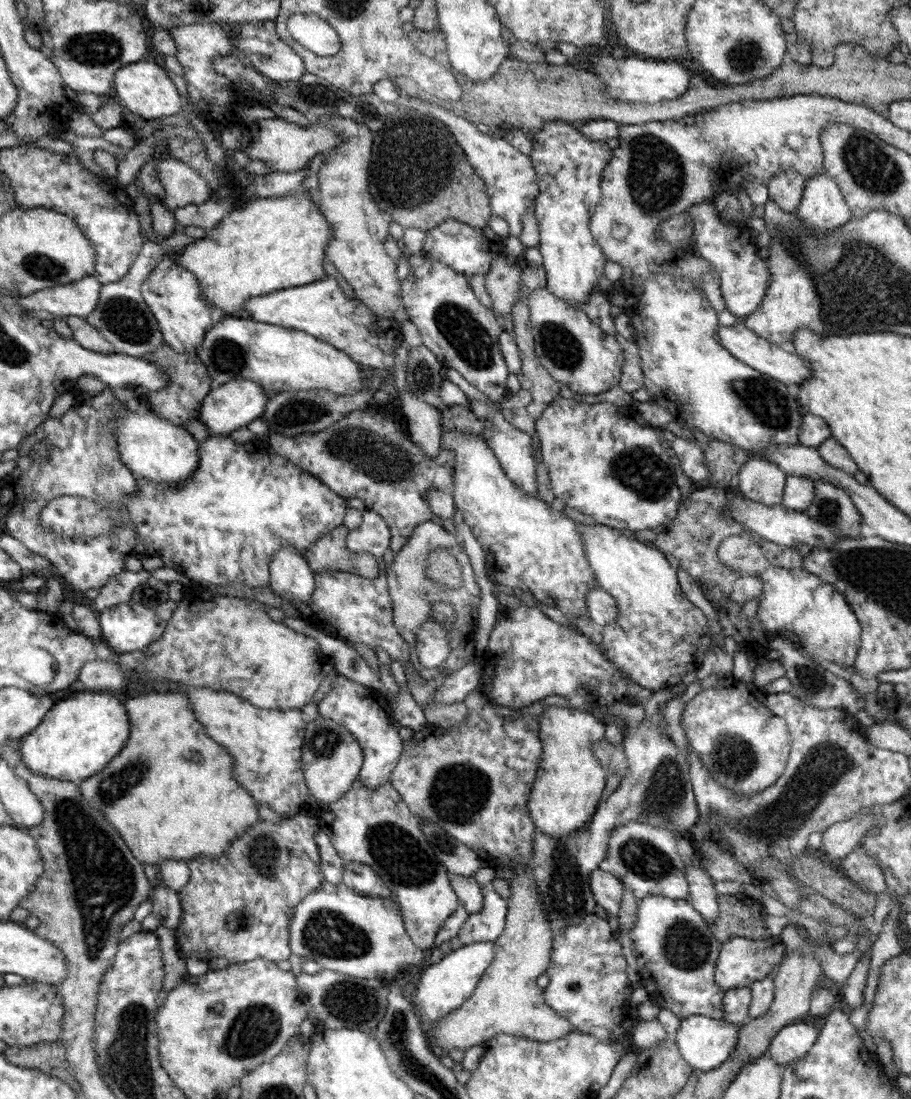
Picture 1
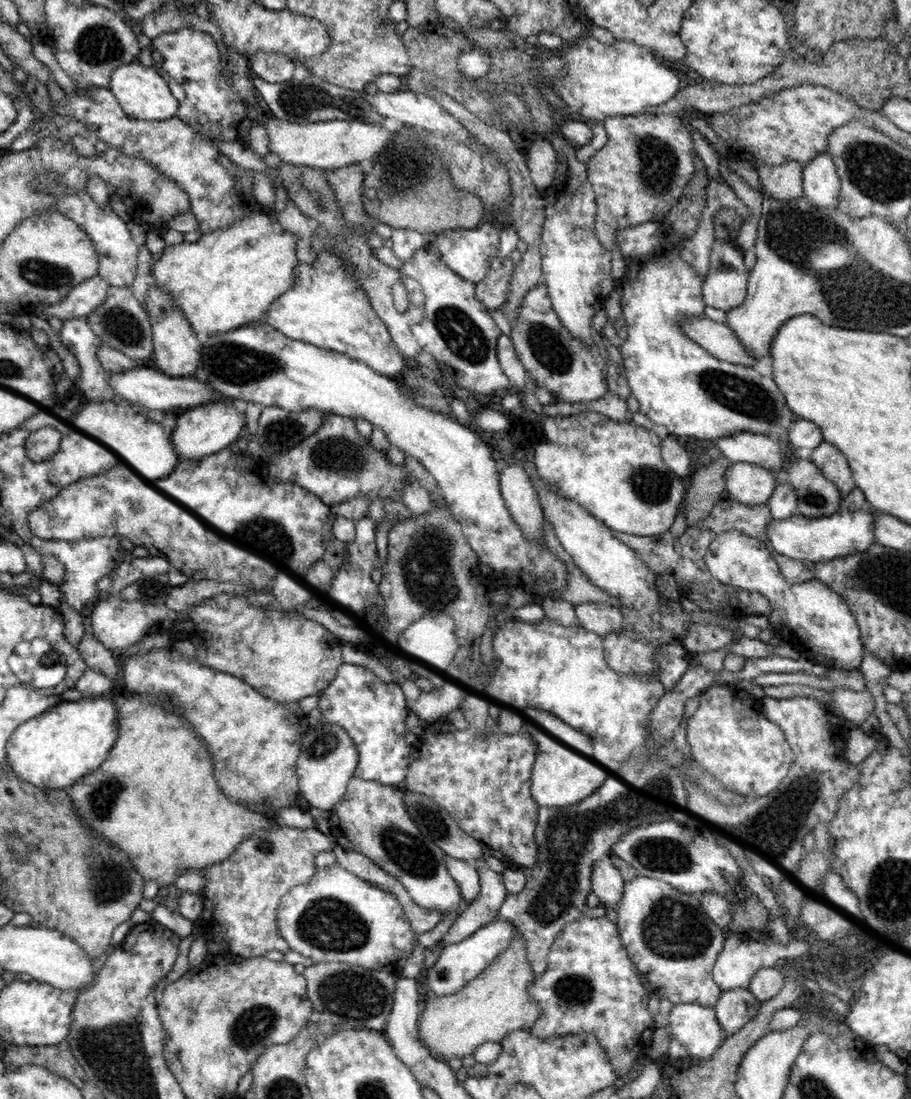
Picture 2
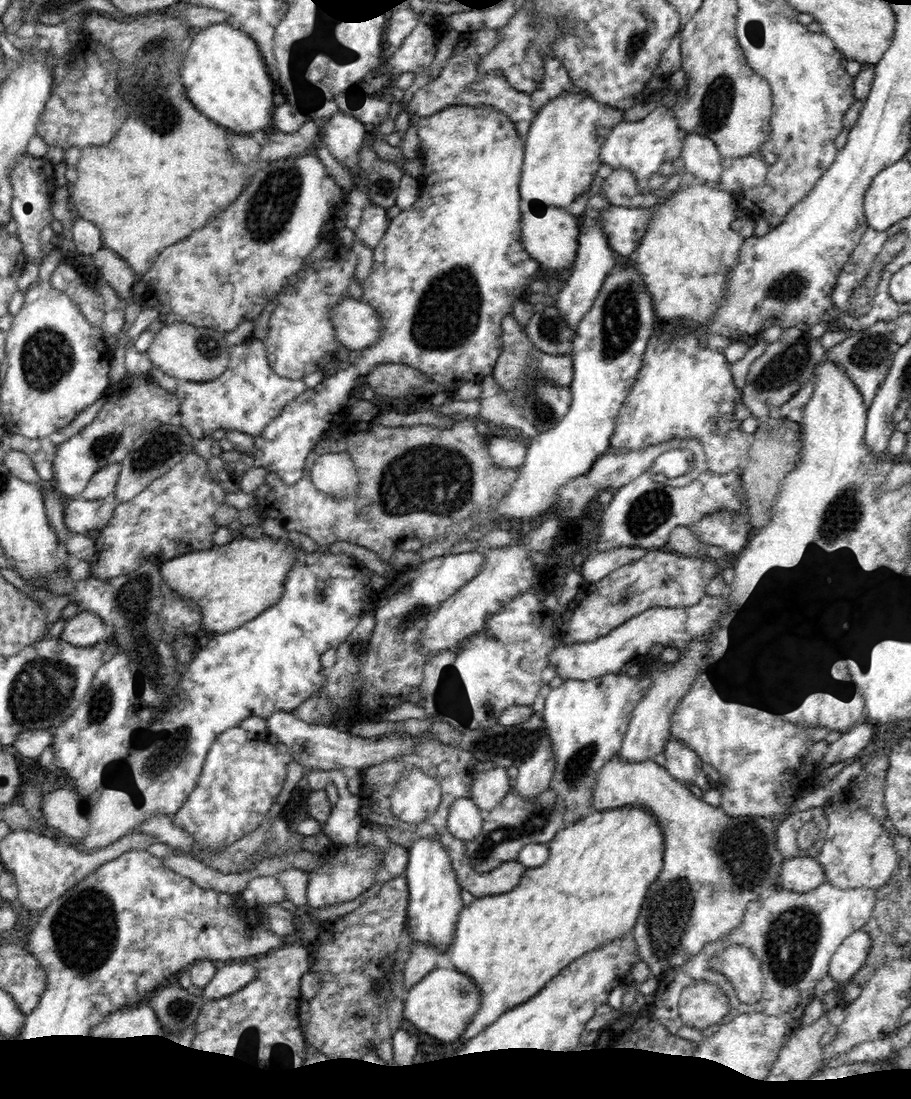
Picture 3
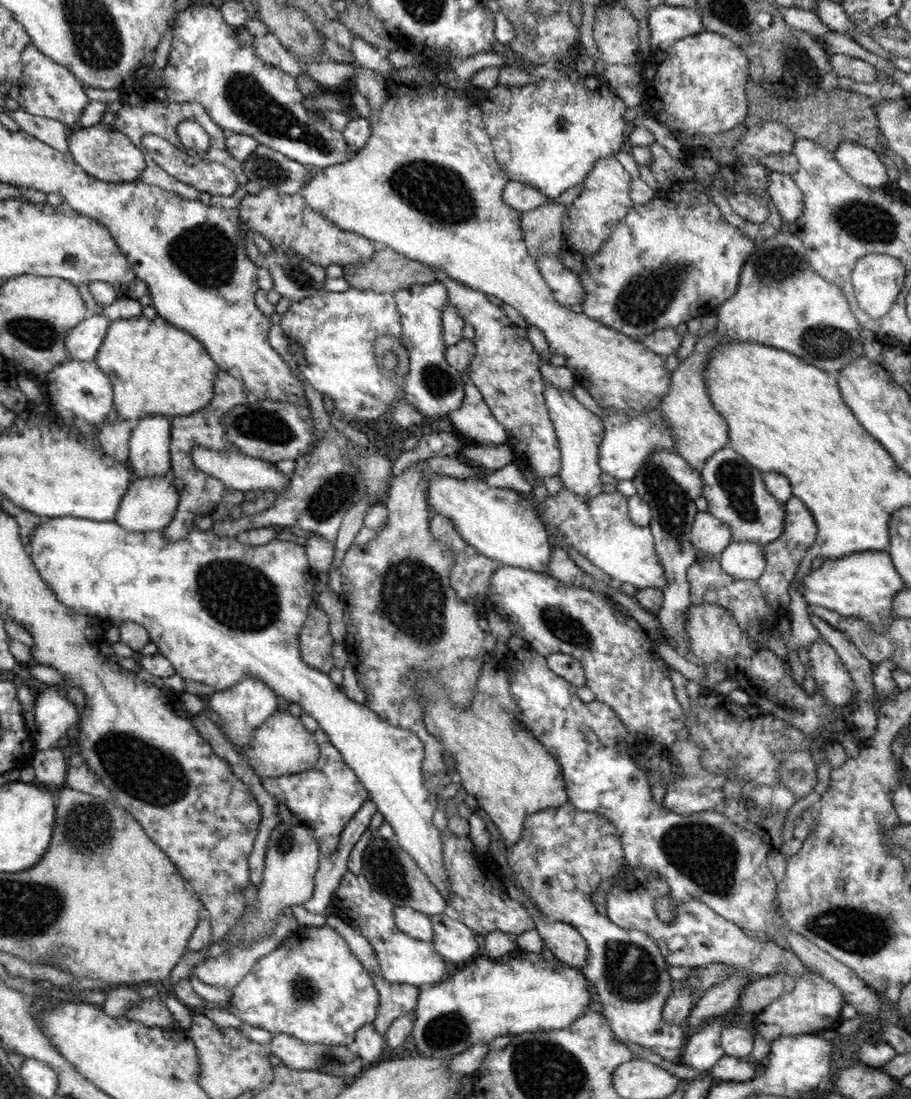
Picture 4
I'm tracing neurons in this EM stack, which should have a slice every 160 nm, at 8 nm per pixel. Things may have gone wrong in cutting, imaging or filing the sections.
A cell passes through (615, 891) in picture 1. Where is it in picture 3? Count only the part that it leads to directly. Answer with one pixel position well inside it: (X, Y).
(84, 630)

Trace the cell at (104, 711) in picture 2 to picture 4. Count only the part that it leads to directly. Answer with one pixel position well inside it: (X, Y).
(10, 830)

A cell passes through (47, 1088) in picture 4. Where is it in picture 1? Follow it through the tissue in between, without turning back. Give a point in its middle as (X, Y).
(33, 1014)

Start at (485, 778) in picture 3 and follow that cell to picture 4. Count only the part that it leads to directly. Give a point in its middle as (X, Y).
(709, 534)

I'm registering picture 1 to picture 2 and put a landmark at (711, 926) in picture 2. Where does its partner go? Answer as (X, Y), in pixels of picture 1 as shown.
(705, 935)

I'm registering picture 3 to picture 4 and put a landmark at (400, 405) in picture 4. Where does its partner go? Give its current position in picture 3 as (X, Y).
(629, 477)

